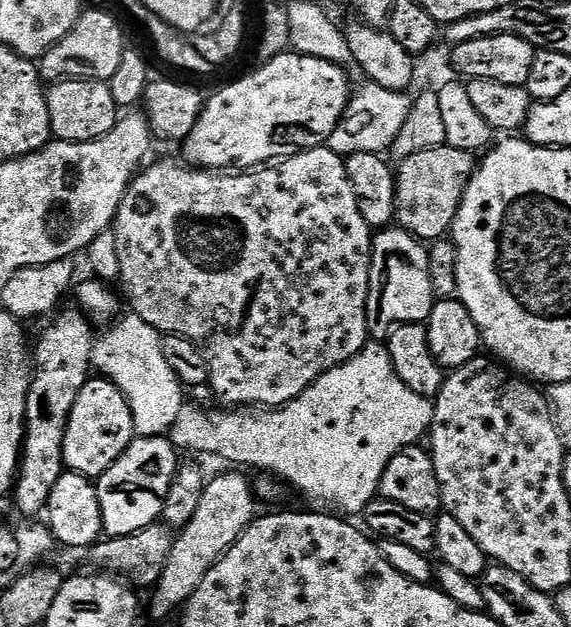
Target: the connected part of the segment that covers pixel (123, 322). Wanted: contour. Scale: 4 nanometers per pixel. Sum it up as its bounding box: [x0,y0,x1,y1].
[90,314,184,437]

